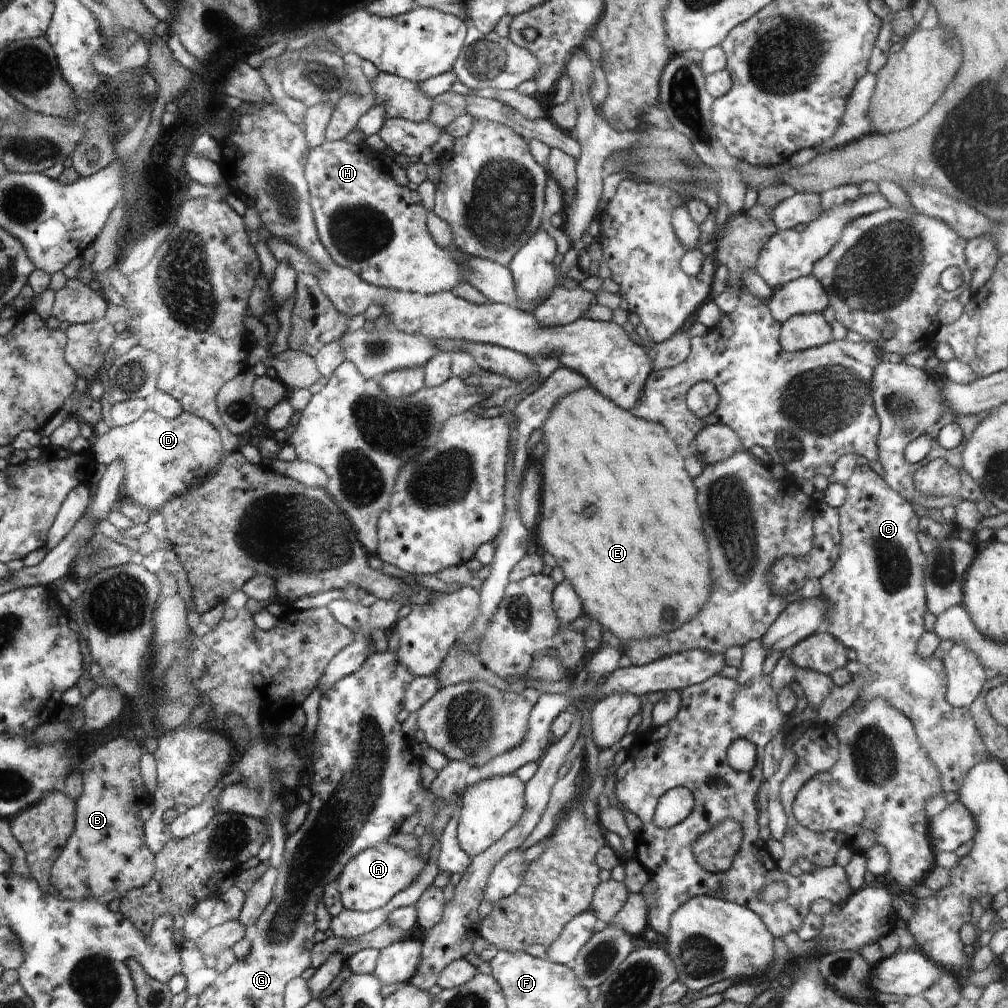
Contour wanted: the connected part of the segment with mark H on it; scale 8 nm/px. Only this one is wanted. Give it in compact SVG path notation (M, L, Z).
M344 139L324 141L322 146L307 154L305 179L309 186L315 227L324 248L334 262L353 270L364 282L423 295L451 291L457 284L465 282L462 269L466 254L458 248L443 249L436 244L427 227L428 212L420 195L409 187L398 185L381 155L372 151L365 142L352 144Z

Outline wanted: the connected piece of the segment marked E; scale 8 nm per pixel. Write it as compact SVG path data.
M594 387L578 390L576 394L566 396L550 414L544 424L544 440L548 444L544 456L544 488L542 488L542 518L538 524L538 538L542 550L556 558L557 566L564 571L565 580L576 591L587 618L598 621L603 629L609 629L614 641L630 642L636 639L650 639L680 628L691 621L708 602L712 590L713 578L710 576L710 560L708 560L708 544L702 530L702 520L696 504L696 488L693 478L684 467L684 455L677 444L668 436L667 430L658 423L651 423L634 417L630 410L624 410L614 404L607 396L596 392Z

